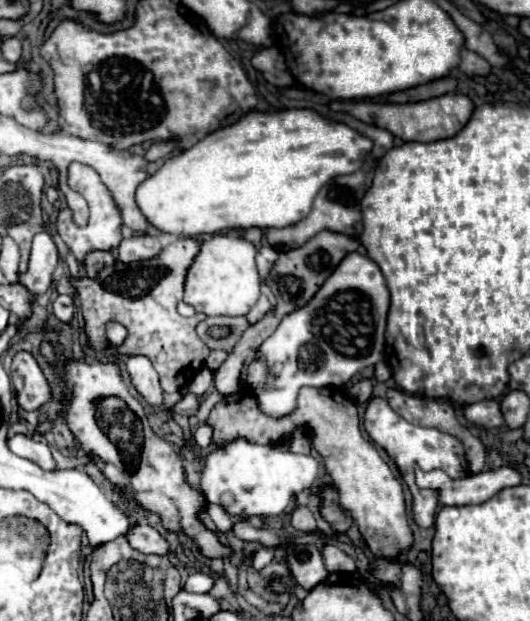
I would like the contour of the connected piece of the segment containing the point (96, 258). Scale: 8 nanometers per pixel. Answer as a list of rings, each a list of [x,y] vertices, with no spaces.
[[[94,251],[94,253],[90,253],[86,257],[84,269],[86,269],[88,277],[94,279],[94,275],[98,275],[98,271],[102,267],[114,267],[114,263],[116,263],[116,259],[114,259],[114,255],[110,251]]]

